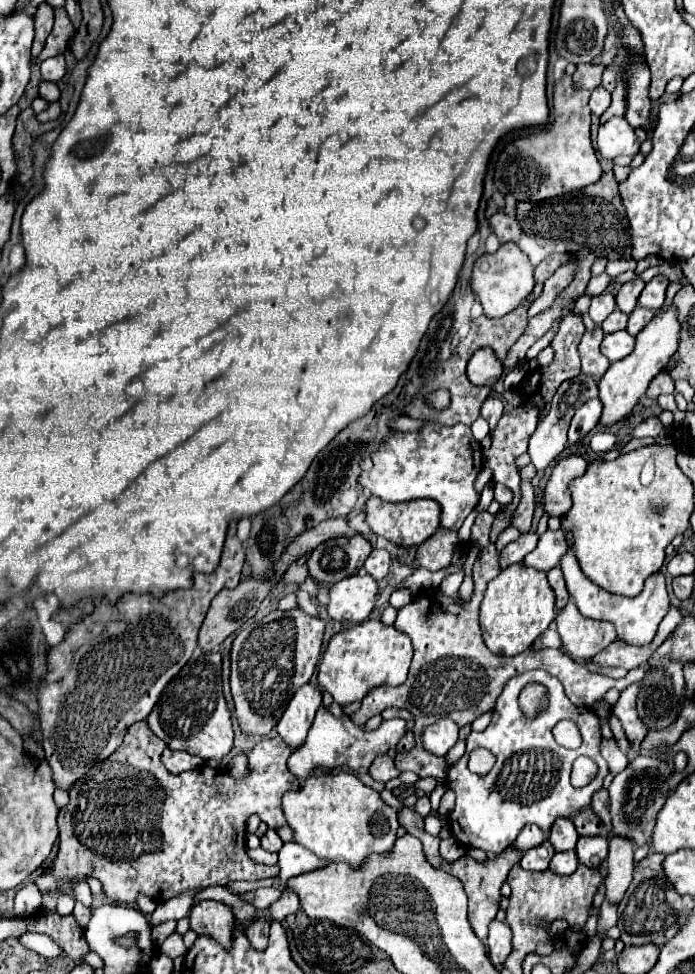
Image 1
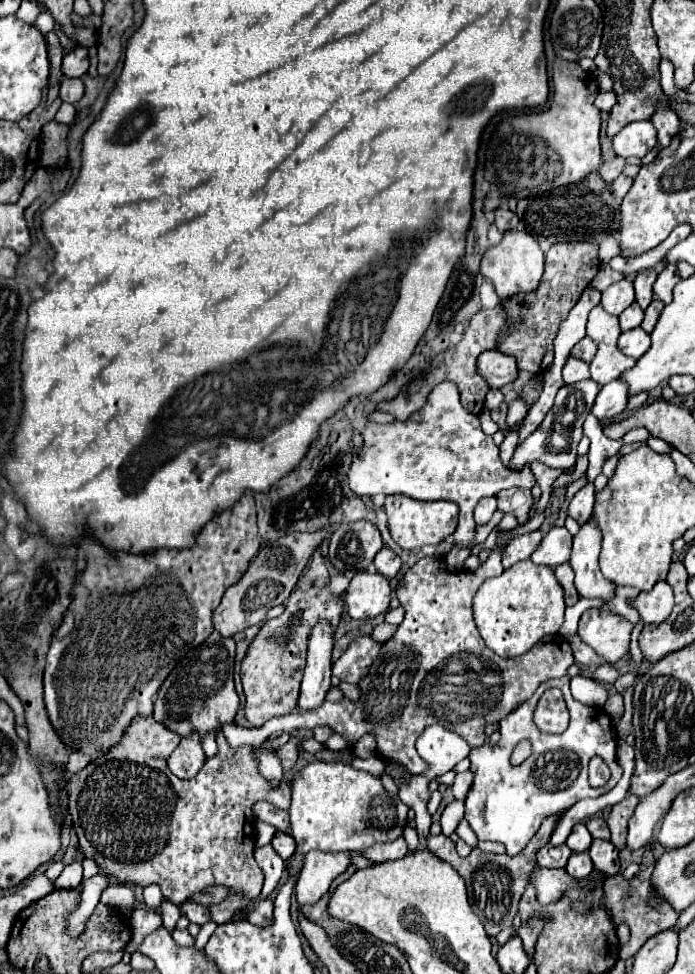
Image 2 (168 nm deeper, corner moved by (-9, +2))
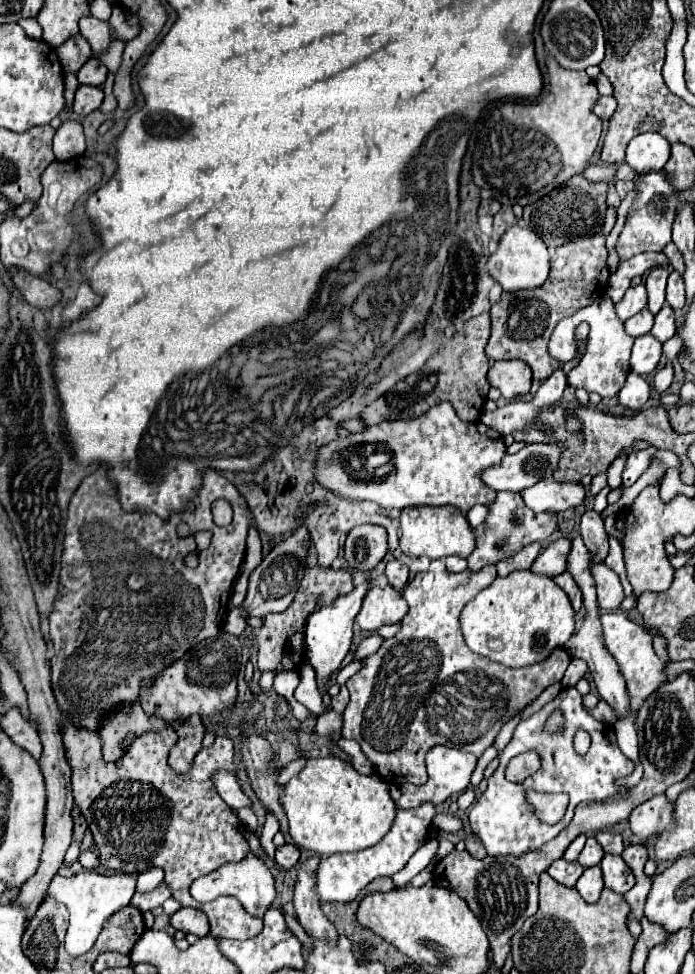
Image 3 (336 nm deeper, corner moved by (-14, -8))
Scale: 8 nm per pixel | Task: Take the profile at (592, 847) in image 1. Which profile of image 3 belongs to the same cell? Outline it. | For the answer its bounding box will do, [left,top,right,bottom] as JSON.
[601,855,635,893]

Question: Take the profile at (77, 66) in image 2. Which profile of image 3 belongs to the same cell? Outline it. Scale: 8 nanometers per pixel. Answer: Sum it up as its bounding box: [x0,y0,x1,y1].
[77,59,107,85]

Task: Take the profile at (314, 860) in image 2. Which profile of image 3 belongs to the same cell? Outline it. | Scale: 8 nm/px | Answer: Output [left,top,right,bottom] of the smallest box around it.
[315,803,435,903]

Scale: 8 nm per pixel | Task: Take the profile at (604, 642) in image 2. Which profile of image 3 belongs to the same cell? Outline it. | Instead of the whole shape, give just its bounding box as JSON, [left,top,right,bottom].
[601,613,667,701]

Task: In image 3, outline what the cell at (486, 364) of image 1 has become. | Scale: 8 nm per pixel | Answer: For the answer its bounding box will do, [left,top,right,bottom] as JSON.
[487,361,531,399]

